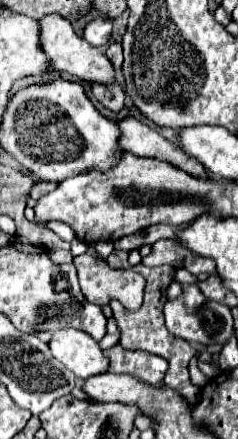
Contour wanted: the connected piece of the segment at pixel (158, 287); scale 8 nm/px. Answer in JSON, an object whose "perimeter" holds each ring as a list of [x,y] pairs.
{"perimeter":[[[154,267],[154,269],[144,269],[144,279],[146,279],[146,295],[144,295],[144,303],[138,311],[128,311],[124,309],[120,303],[112,301],[112,313],[114,319],[118,323],[120,329],[120,343],[124,349],[140,349],[140,351],[152,351],[154,355],[160,355],[168,361],[168,371],[164,377],[164,385],[178,389],[184,381],[188,381],[188,361],[194,355],[194,347],[190,347],[188,341],[178,339],[174,335],[170,335],[170,331],[166,331],[164,319],[162,319],[162,307],[168,301],[166,297],[166,287],[170,285],[174,275],[174,267]]]}

